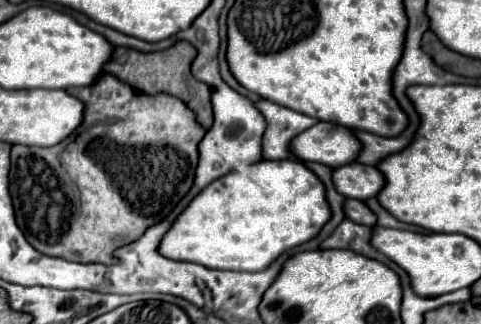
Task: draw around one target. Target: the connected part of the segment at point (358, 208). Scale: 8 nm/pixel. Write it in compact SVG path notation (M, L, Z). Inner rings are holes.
M346 200L344 212L346 212L346 218L350 218L356 224L376 226L376 222L372 222L376 220L376 214L362 200Z

